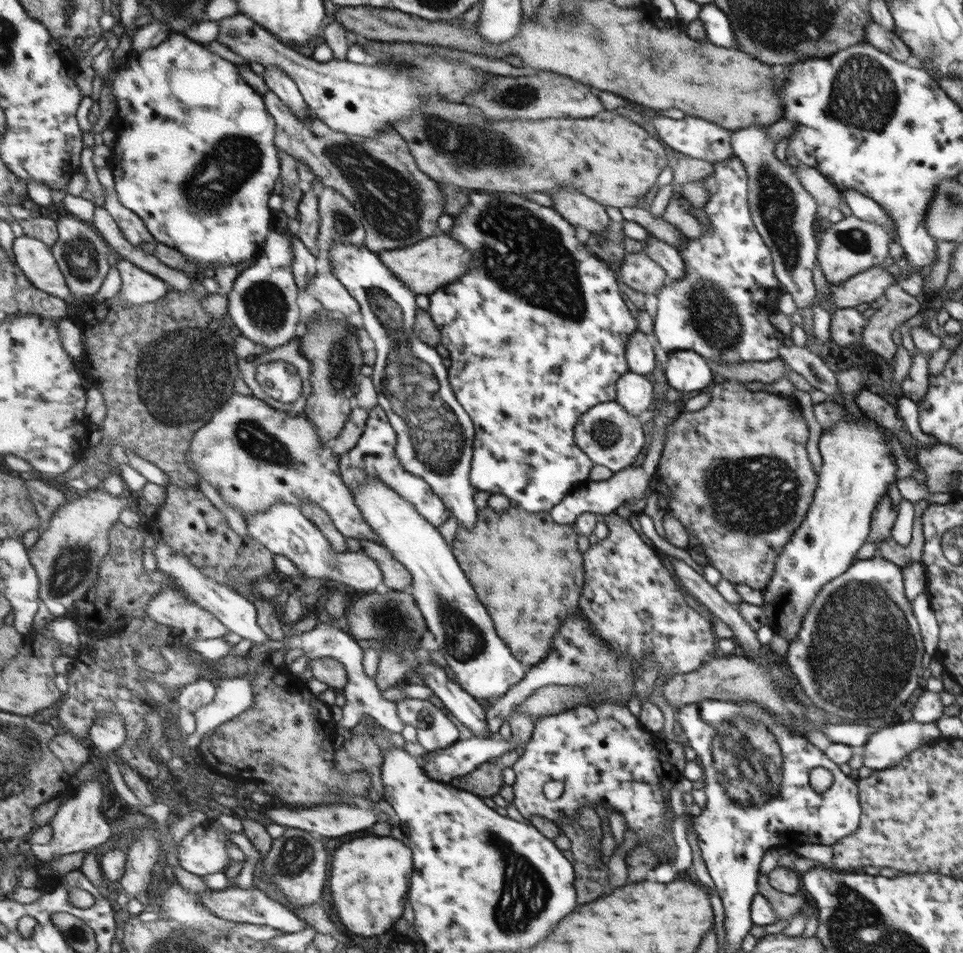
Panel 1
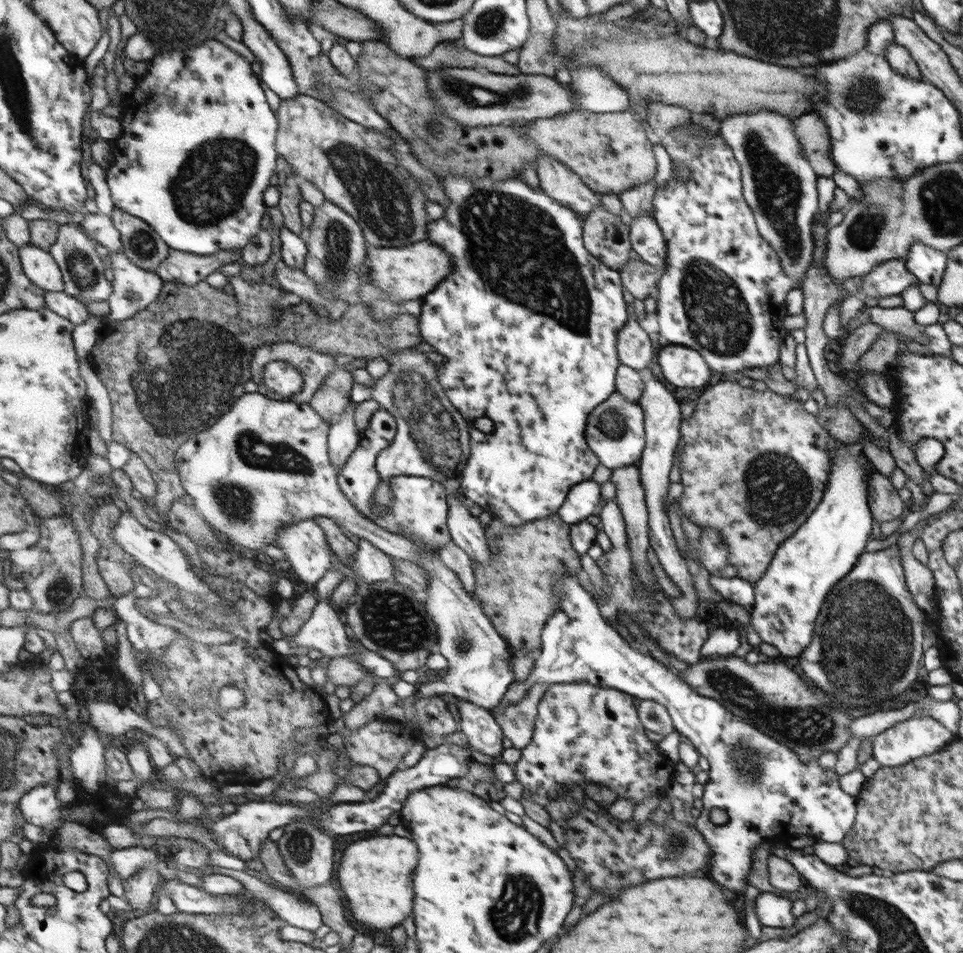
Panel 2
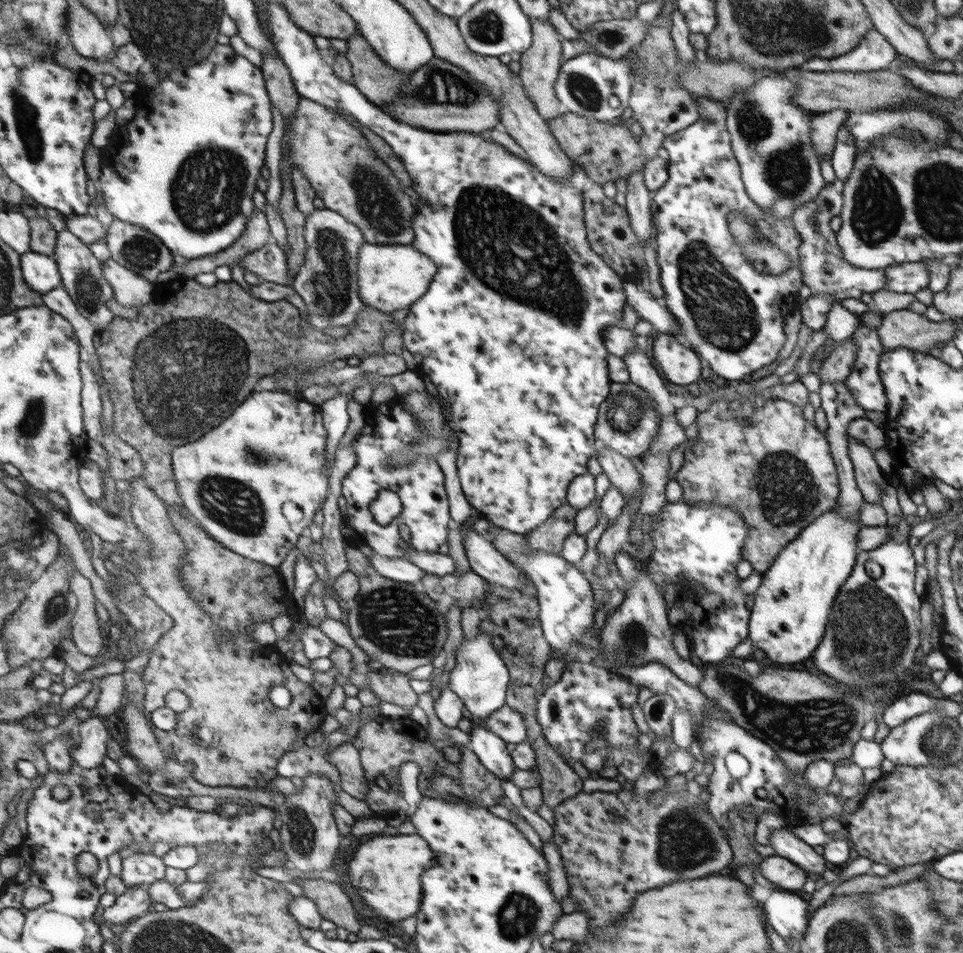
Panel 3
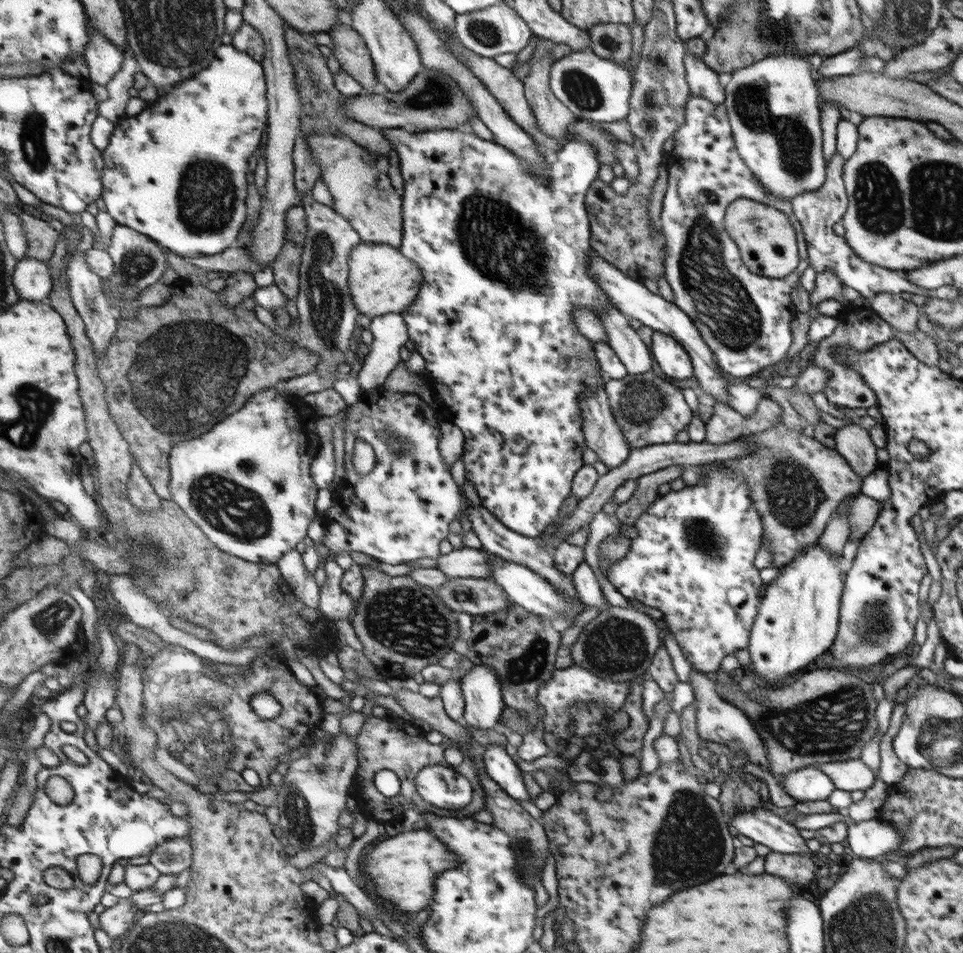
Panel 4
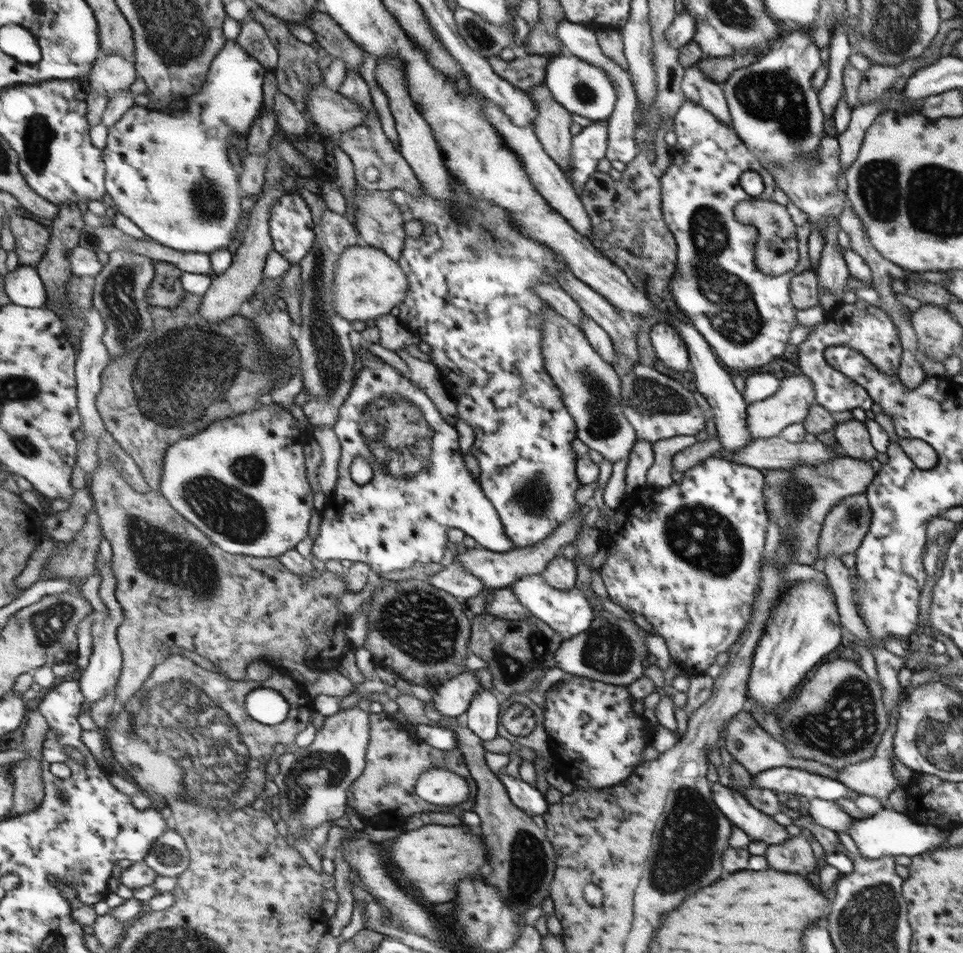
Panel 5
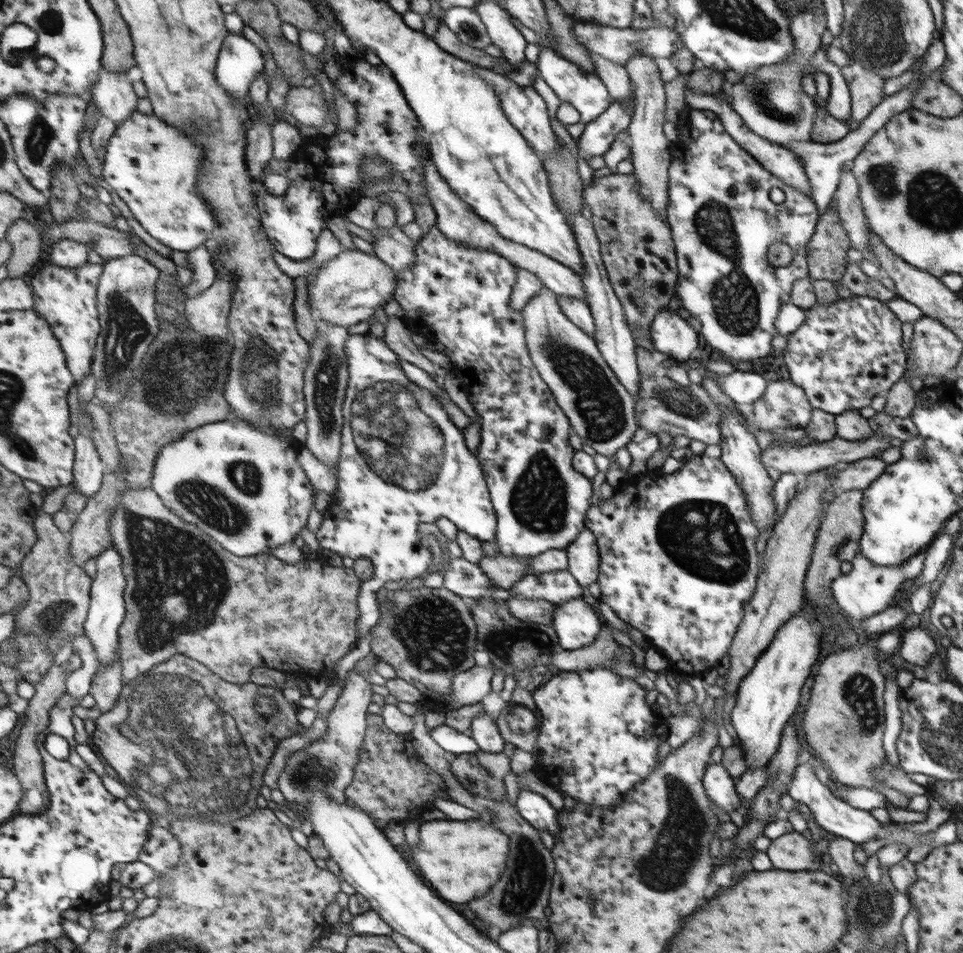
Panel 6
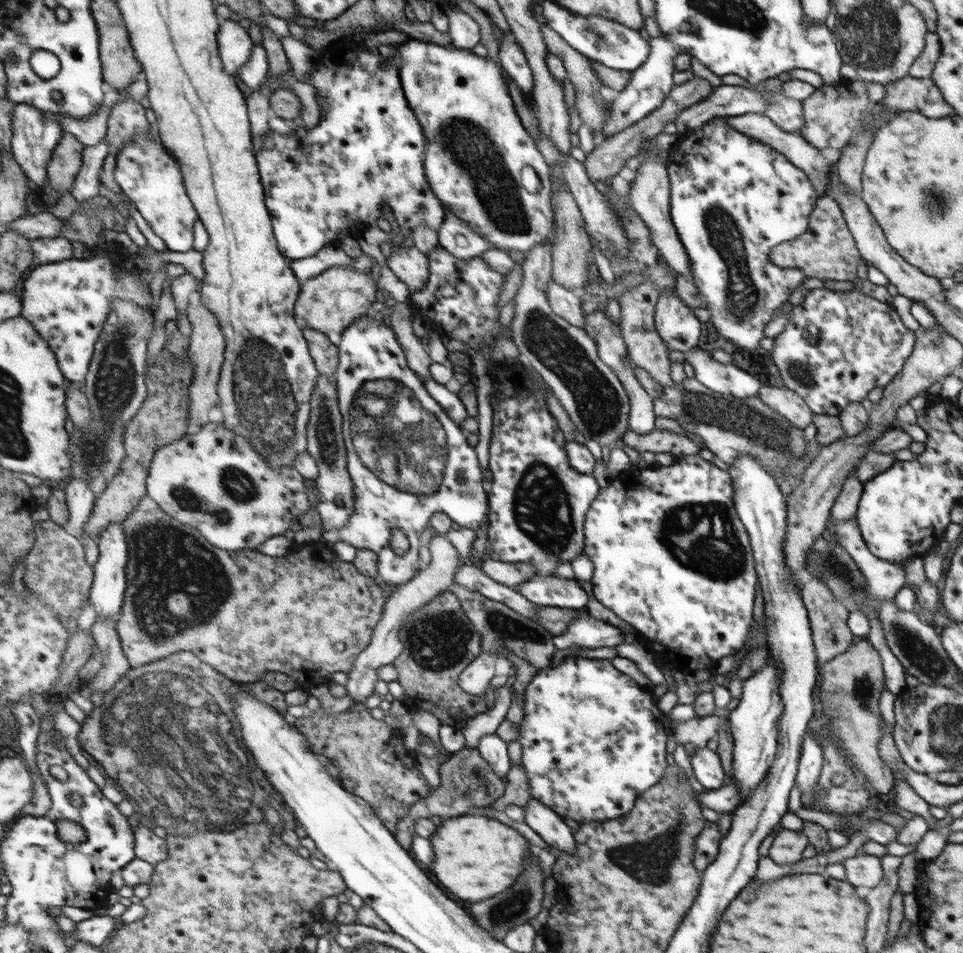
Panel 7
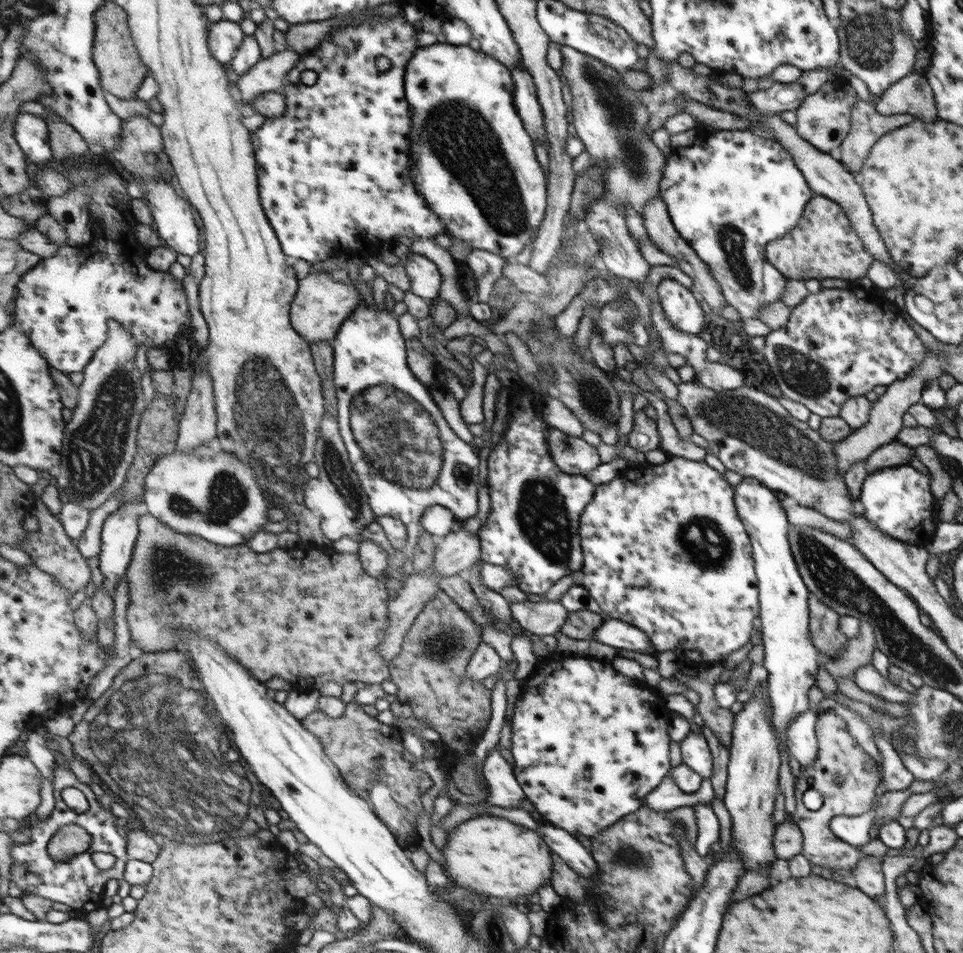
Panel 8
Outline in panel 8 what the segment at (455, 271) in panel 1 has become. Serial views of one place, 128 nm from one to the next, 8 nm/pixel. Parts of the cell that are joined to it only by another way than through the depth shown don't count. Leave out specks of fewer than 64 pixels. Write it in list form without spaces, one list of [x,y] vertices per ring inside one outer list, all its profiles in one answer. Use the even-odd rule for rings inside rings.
[[[311,272],[310,276],[301,280],[299,296],[291,310],[291,317],[296,330],[309,342],[322,342],[336,339],[356,306],[359,306],[362,295],[353,284],[339,282],[329,272]]]

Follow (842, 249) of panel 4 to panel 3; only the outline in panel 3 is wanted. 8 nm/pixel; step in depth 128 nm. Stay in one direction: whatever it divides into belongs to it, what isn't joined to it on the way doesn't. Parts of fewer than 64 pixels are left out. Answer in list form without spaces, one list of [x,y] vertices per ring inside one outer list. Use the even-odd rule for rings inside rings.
[[[838,178],[832,184],[826,184],[819,197],[812,203],[803,204],[802,207],[799,207],[792,218],[794,228],[801,238],[799,262],[802,265],[799,270],[803,276],[804,285],[812,291],[811,296],[828,294],[828,296],[834,296],[836,302],[844,300],[844,298],[860,299],[864,292],[874,294],[874,292],[885,288],[882,269],[867,270],[851,266],[841,256],[841,251],[837,244],[837,235],[834,230],[830,230],[830,228],[820,230],[822,222],[818,222],[818,216],[816,216],[818,212],[828,212],[830,218],[841,213],[843,208],[843,184],[842,180],[838,180]]]

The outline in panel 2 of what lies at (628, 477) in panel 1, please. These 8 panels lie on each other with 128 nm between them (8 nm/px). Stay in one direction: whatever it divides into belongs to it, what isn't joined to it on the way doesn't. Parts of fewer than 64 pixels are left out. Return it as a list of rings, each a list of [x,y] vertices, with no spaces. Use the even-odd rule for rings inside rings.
[[[588,480],[572,488],[558,514],[564,522],[573,525],[598,512],[600,506],[605,503],[602,502],[600,484]]]

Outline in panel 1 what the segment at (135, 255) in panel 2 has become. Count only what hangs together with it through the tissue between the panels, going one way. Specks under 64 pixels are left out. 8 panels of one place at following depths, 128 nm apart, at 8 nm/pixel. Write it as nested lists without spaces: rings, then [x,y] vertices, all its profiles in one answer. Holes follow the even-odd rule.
[[[107,166],[100,168],[100,178],[108,193],[105,208],[118,221],[118,225],[127,239],[140,250],[156,254],[157,245],[161,242],[154,237],[154,234],[148,229],[146,222],[136,212],[127,208],[121,202],[118,189],[116,189],[114,169]]]

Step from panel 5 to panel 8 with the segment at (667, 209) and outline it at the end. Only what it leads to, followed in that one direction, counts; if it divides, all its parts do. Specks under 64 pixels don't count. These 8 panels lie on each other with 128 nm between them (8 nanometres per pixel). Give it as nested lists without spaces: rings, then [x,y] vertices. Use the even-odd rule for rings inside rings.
[[[711,129],[701,132],[692,145],[673,147],[664,167],[664,180],[660,184],[660,195],[668,208],[670,220],[680,237],[696,252],[698,258],[708,266],[717,281],[726,304],[736,308],[740,322],[744,318],[758,319],[760,310],[783,298],[787,276],[780,282],[776,292],[766,292],[762,266],[766,264],[764,248],[781,240],[798,226],[815,191],[804,178],[803,171],[796,166],[790,151],[778,141],[757,135],[750,130]]]

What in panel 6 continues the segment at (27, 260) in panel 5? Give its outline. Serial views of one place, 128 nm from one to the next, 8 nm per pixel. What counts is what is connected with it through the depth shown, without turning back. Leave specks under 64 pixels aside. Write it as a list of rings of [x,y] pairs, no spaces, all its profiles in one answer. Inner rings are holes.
[[[22,218],[10,230],[7,237],[13,246],[12,256],[8,264],[11,278],[22,278],[28,276],[28,272],[42,260],[42,250],[47,243],[43,230],[33,220]]]

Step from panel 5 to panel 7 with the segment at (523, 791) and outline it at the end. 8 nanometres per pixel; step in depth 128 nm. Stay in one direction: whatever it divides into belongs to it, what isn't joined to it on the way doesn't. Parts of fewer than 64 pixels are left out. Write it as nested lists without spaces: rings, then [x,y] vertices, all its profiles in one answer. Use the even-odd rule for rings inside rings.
[[[530,799],[524,809],[525,824],[536,831],[557,852],[574,853],[575,834],[554,809],[540,799]]]

